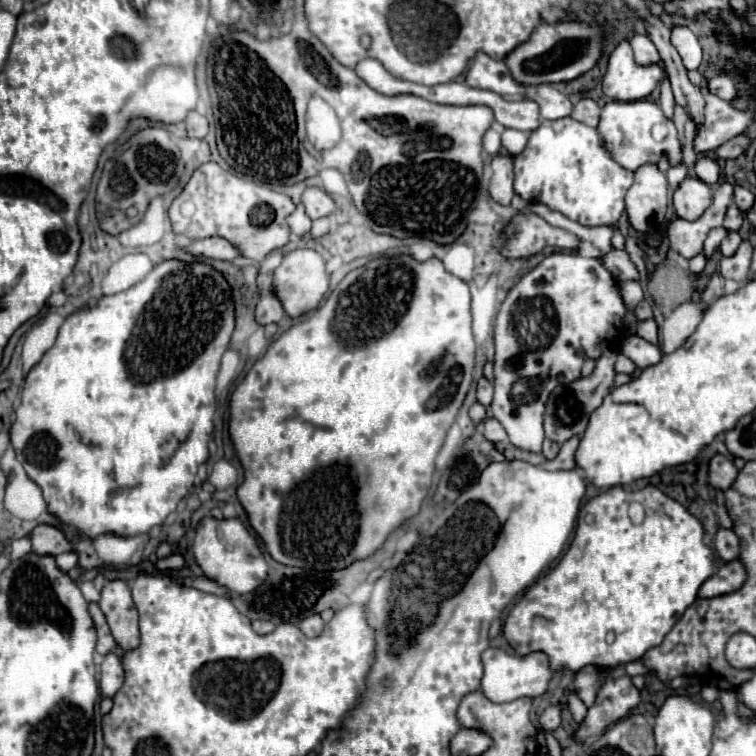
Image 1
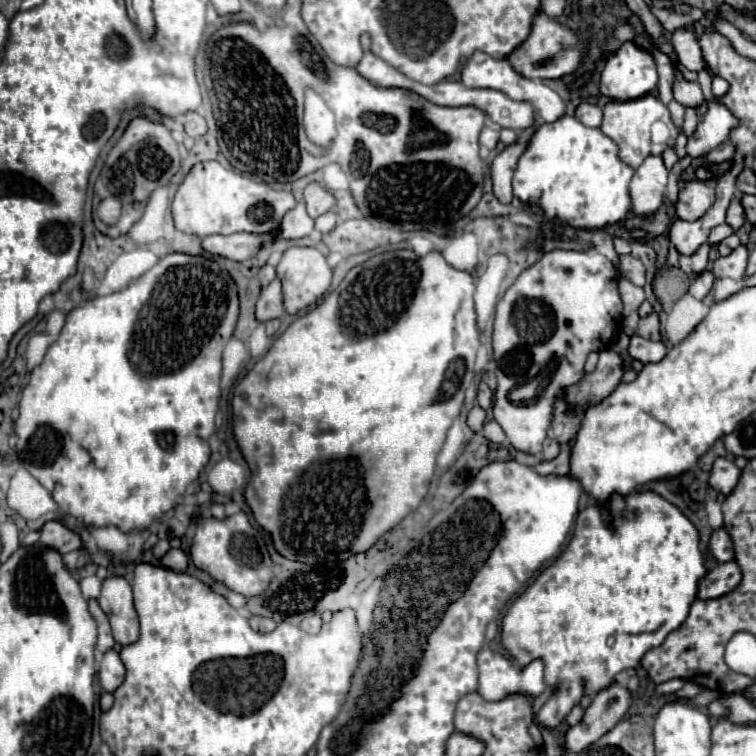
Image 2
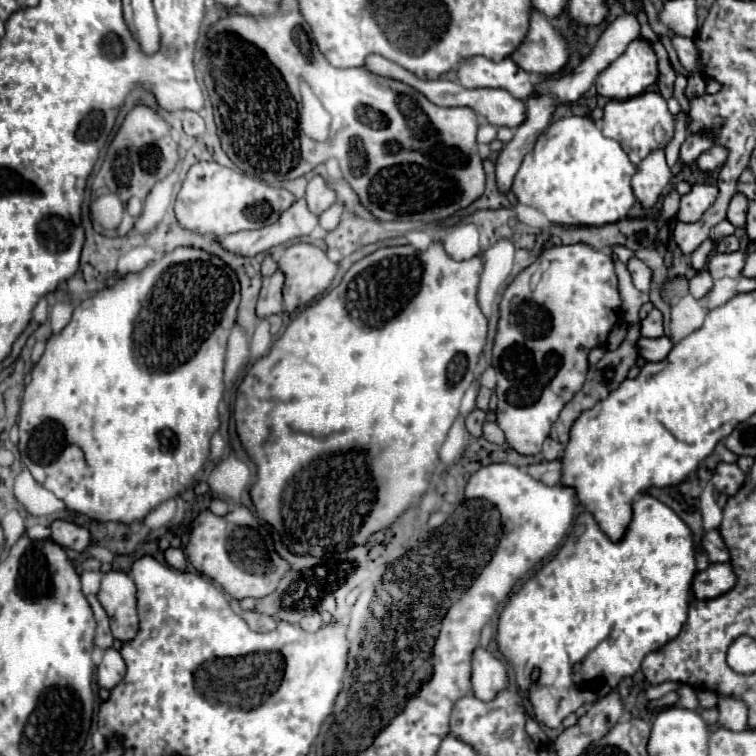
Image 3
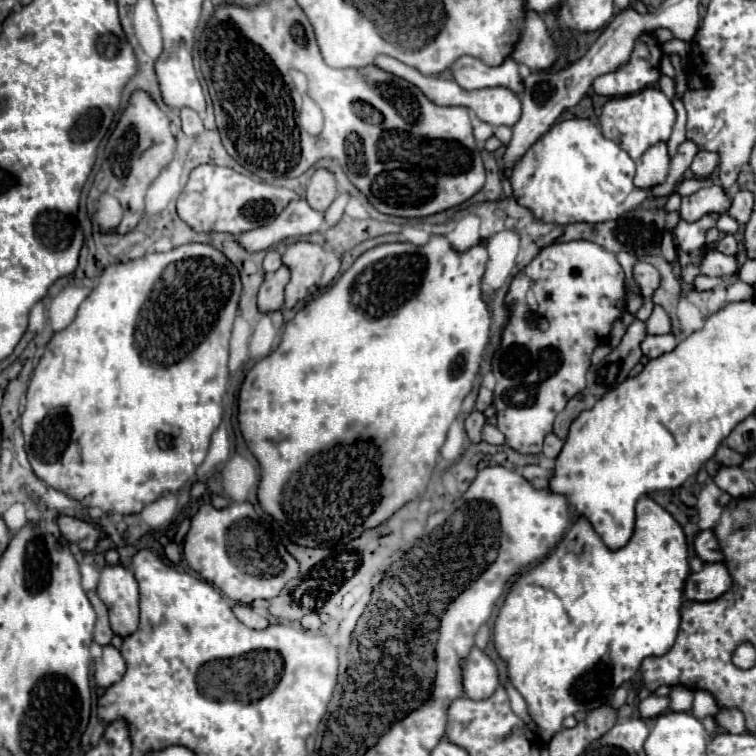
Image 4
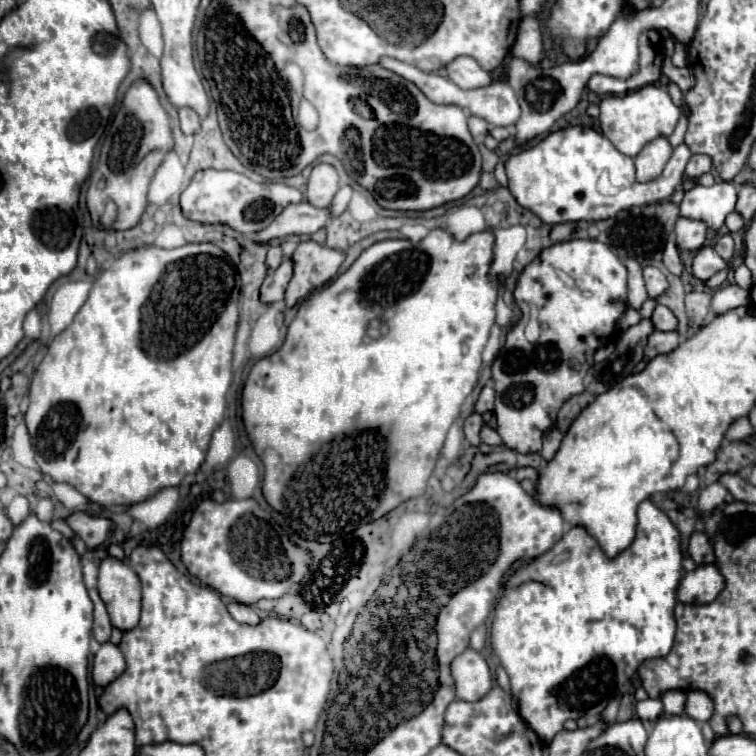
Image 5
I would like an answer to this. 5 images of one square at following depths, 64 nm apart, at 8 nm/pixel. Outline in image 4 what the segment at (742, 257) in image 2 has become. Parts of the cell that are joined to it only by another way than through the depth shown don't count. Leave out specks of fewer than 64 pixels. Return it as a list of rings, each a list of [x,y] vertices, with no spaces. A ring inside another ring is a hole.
[[[706,250],[700,260],[700,274],[702,276],[732,276],[738,268],[738,262],[734,256],[720,254],[718,250]]]

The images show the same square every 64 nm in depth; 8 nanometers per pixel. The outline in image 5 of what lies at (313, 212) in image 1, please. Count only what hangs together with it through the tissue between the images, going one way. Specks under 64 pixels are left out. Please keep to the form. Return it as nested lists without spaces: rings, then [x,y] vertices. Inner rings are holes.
[[[316,164],[308,180],[306,198],[312,206],[324,208],[332,202],[338,190],[338,172],[332,164]]]

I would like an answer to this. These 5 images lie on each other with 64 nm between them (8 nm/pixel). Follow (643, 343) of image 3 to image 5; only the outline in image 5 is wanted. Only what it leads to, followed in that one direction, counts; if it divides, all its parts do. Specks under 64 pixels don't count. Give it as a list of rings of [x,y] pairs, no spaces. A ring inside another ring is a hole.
[[[654,332],[648,338],[646,356],[656,358],[658,354],[668,354],[678,346],[678,332]]]

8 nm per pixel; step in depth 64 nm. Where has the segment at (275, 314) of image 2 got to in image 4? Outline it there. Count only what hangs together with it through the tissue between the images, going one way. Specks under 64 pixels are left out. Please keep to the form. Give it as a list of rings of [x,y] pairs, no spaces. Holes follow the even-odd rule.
[[[280,266],[276,272],[268,274],[260,292],[258,292],[258,308],[262,312],[278,310],[284,302],[284,288],[290,280],[290,270],[286,266]]]

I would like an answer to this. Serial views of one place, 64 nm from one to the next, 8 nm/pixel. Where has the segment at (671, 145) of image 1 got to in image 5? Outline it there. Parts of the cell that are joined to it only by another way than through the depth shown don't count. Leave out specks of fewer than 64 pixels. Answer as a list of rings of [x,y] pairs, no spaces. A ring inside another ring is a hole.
[[[648,84],[624,96],[606,96],[600,102],[600,128],[604,136],[626,156],[636,156],[644,144],[658,136],[670,136],[680,120],[680,108],[672,102],[668,90],[658,84]]]

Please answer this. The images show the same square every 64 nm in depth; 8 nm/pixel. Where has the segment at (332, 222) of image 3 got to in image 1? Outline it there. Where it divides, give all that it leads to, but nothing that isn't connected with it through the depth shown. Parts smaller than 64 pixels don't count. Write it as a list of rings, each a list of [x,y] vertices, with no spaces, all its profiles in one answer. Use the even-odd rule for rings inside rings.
[[[320,218],[320,220],[314,220],[314,222],[312,222],[310,234],[312,234],[312,238],[320,238],[320,236],[324,236],[328,230],[330,230],[330,218]]]

